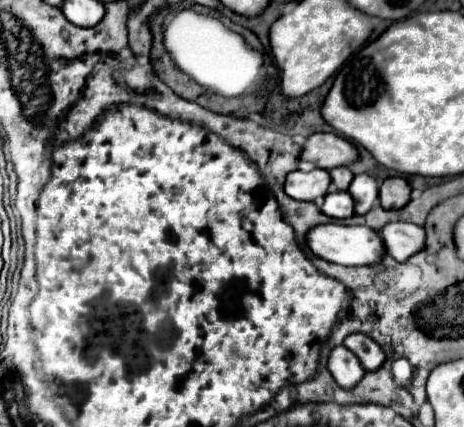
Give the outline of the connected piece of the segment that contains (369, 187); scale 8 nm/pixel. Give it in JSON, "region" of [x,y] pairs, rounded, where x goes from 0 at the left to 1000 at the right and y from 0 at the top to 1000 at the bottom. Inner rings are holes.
{"region":[[[765,410],[748,447],[765,471],[765,504],[787,504],[804,480],[813,480],[817,438],[795,410]]]}

